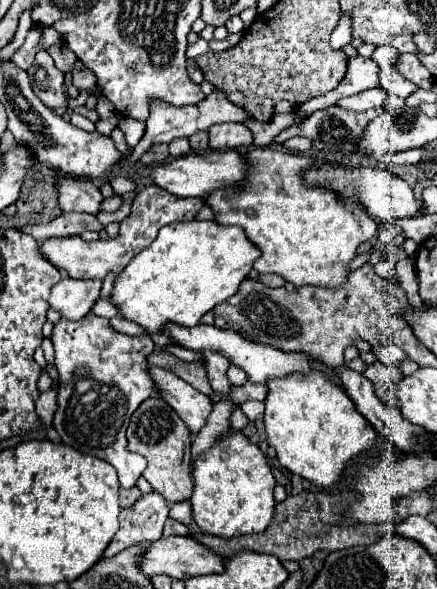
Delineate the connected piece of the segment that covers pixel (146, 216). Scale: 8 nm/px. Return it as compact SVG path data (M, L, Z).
M156 184L144 186L134 202L132 202L132 212L126 216L120 224L120 232L116 238L108 240L96 240L96 242L86 242L80 236L70 236L70 238L50 238L42 244L42 254L60 270L66 270L72 278L82 278L82 280L104 280L106 274L122 272L130 264L130 260L136 256L136 252L142 252L146 246L150 246L156 240L156 234L162 226L172 224L172 222L188 222L194 220L200 208L204 206L202 198L178 198Z

